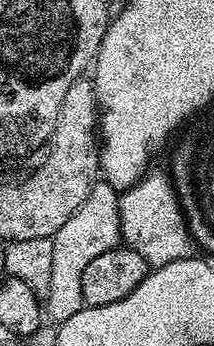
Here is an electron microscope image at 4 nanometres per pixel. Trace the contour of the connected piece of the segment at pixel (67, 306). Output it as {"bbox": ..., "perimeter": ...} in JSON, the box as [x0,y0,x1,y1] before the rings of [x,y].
{"bbox":[43,180,121,323],"perimeter":[[[104,180],[94,182],[87,199],[75,210],[70,217],[53,234],[51,240],[52,263],[49,288],[45,293],[43,308],[46,317],[54,323],[66,322],[75,313],[84,309],[82,300],[82,272],[87,264],[95,260],[100,253],[113,250],[121,242],[121,217],[118,214],[120,197],[116,189]]]}

